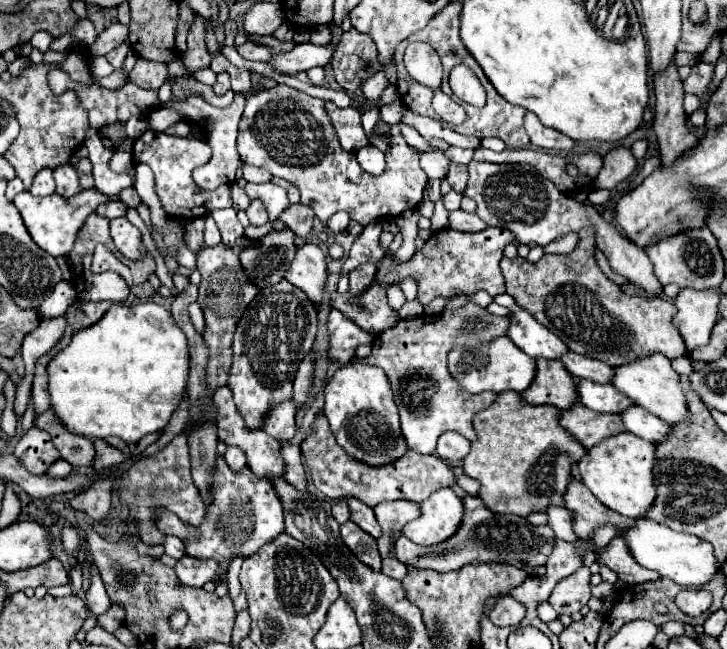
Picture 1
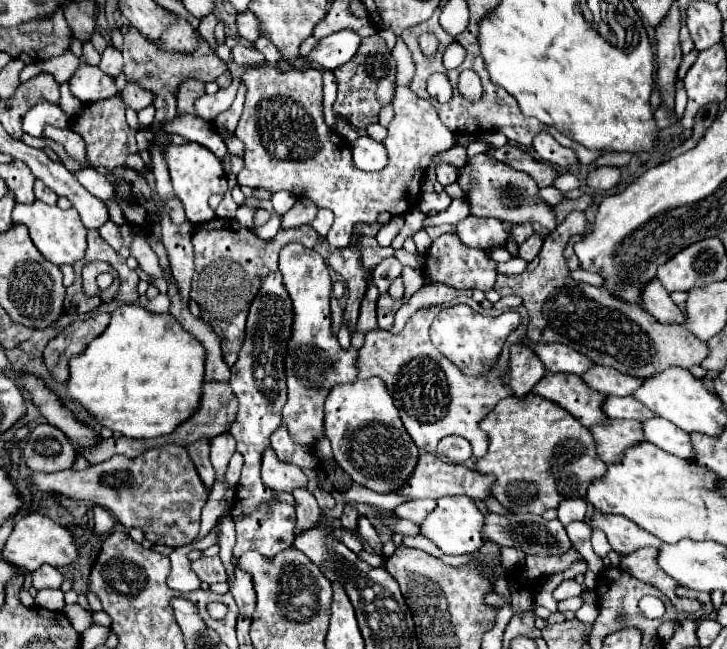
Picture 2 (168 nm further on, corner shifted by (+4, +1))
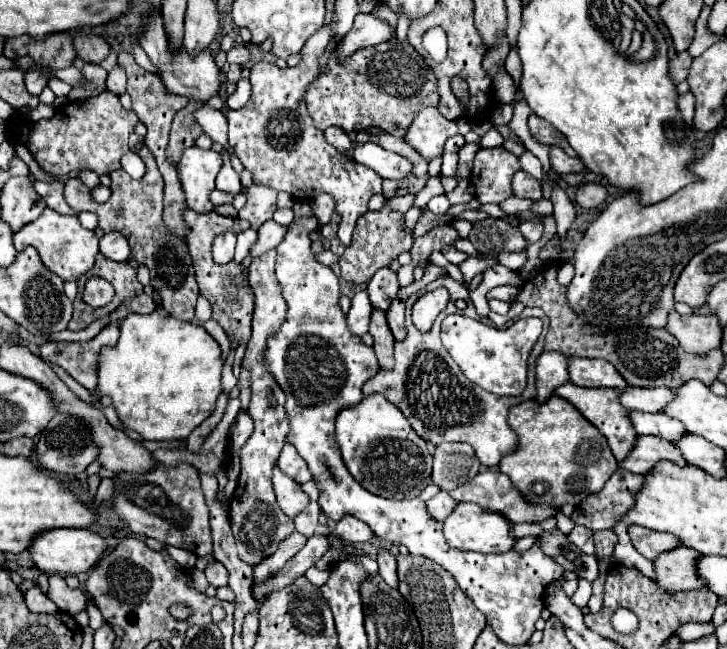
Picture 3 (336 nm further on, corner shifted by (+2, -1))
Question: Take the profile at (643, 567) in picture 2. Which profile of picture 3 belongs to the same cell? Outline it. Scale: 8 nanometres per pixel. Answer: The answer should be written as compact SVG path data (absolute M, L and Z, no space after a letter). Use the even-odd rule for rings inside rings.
M680 546L676 550L664 552L654 560L654 568L658 574L658 586L662 590L682 592L682 590L700 590L706 588L702 580L698 580L698 552L692 548Z

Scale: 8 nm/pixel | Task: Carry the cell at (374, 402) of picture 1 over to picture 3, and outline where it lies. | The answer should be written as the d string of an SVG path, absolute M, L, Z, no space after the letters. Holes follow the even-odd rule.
M372 394L364 398L358 406L344 408L336 420L336 440L342 450L342 458L350 470L350 474L372 494L390 498L390 500L406 500L416 498L430 484L432 476L432 454L428 452L426 442L412 430L404 414L390 404L384 396Z

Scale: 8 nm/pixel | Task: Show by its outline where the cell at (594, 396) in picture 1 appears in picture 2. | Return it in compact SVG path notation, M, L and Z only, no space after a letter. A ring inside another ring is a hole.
M606 396L602 410L608 418L620 418L620 420L646 420L652 418L654 414L640 404L636 398L632 396Z

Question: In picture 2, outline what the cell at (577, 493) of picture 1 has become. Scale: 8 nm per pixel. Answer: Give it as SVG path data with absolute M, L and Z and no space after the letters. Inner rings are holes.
M594 510L594 516L586 522L592 530L602 530L618 554L628 554L632 550L638 550L642 546L654 546L658 548L662 544L660 538L648 534L640 526L636 526L632 520L624 516L614 516L614 514L602 514Z

